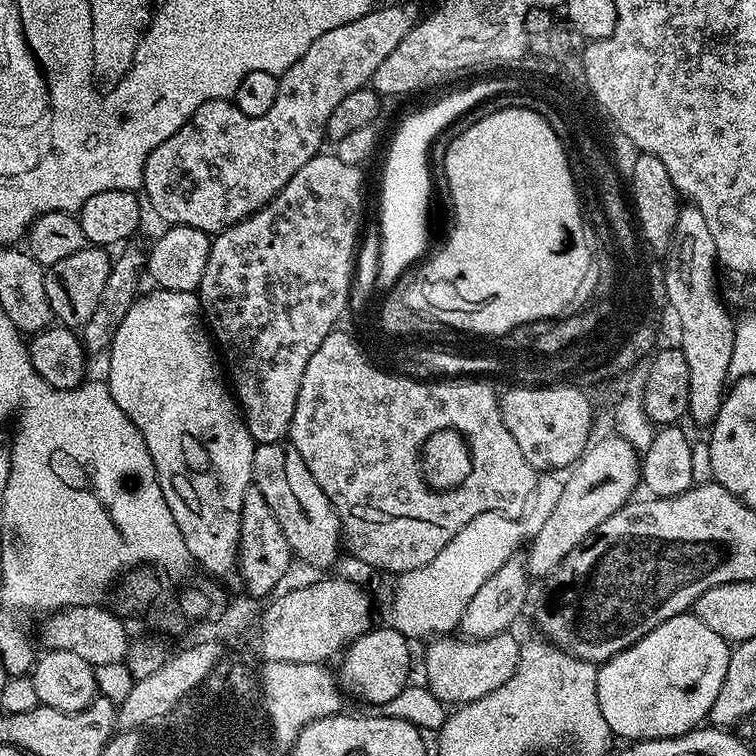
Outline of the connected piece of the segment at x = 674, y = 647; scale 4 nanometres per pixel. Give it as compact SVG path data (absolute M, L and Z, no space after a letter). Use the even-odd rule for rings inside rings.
M695 614L662 622L646 638L599 665L596 693L606 726L613 737L625 736L628 742L686 734L714 706L731 657L729 641L714 634Z

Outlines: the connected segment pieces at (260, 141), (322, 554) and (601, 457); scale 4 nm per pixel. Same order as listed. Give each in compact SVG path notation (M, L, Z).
M392 4L389 8L373 7L372 11L362 18L354 18L354 22L334 26L334 30L322 34L322 38L318 38L318 42L313 42L310 50L306 50L306 54L302 54L302 58L298 58L298 62L294 62L294 66L290 66L286 71L279 73L278 98L274 102L274 106L270 106L270 110L266 110L266 114L258 114L257 116L242 114L242 110L238 110L238 106L231 99L208 100L202 106L198 106L198 110L194 110L192 117L174 134L170 134L170 138L166 138L166 142L162 142L162 146L154 146L154 150L150 150L144 167L144 186L142 189L143 195L146 197L147 207L149 204L165 220L165 225L185 224L188 227L197 227L198 230L209 234L223 232L225 228L234 226L248 216L253 216L258 210L262 210L283 190L286 182L290 182L290 178L294 178L294 174L298 174L298 170L302 170L302 166L306 166L306 162L310 162L310 158L314 158L321 151L320 143L325 143L330 114L334 114L338 102L342 102L342 98L346 98L346 94L354 94L354 90L365 87L378 70L378 66L382 66L382 62L386 62L386 58L390 58L390 54L394 54L398 42L402 42L402 38L406 38L406 34L410 34L412 27L419 24L421 19L422 11L420 12L418 5Z
M291 442L257 444L252 467L254 486L264 496L264 507L272 513L297 561L305 560L312 568L328 568L341 559L340 519L326 494L314 482L314 474L302 462L302 454Z
M619 434L604 436L598 440L589 443L584 449L584 455L565 475L569 476L565 478L564 485L556 496L556 505L549 510L548 517L541 522L540 529L531 537L526 548L529 577L551 577L560 567L560 563L575 548L580 547L594 530L598 530L598 526L602 526L602 522L606 522L610 514L614 514L633 499L632 491L635 490L636 484L638 488L641 483L641 453Z

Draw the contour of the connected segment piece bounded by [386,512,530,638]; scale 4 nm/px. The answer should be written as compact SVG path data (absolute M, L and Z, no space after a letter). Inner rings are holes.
M503 512L478 514L478 518L466 522L466 526L462 526L462 530L458 530L458 534L426 562L426 566L401 572L395 577L392 601L388 604L387 627L409 638L455 633L466 606L470 606L470 598L478 594L482 582L490 579L507 560L513 559L519 553L516 551L525 547L529 536L530 532L515 515Z

